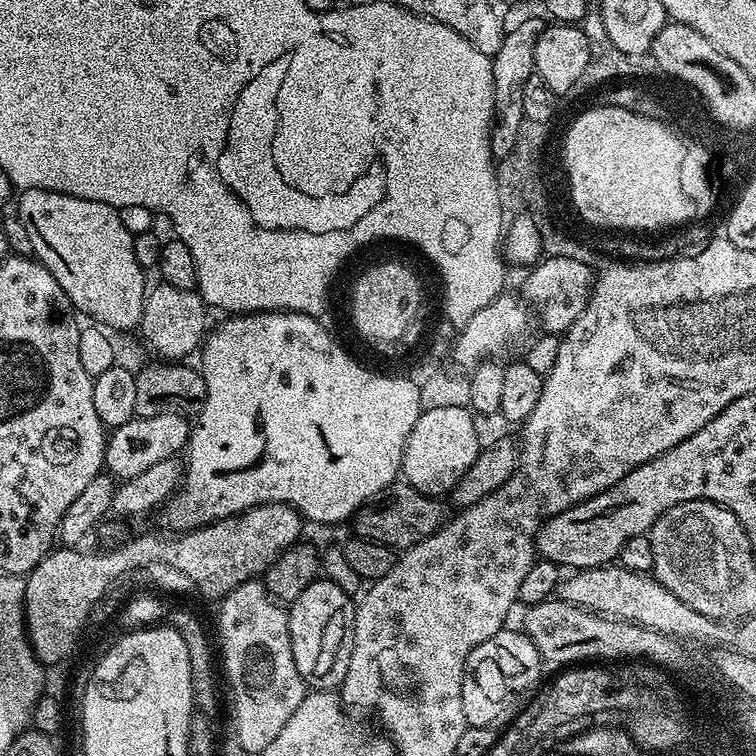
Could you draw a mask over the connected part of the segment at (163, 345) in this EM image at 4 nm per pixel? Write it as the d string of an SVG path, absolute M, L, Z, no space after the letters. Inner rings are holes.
M163 282L157 285L153 292L151 289L144 297L138 332L144 335L145 342L157 352L157 357L165 361L187 361L187 356L192 351L193 355L203 345L206 329L209 327L209 313L206 311L204 299L196 290L178 290L178 286L170 286Z

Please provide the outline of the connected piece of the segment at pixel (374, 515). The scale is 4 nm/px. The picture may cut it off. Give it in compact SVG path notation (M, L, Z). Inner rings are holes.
M397 482L375 502L369 502L357 511L354 517L355 535L361 540L373 540L393 550L407 550L427 538L445 523L446 515L440 509L441 501L423 496L407 482Z

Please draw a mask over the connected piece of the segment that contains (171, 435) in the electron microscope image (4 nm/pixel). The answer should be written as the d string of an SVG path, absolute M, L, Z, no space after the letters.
M159 410L153 416L135 416L130 422L113 429L105 445L105 467L117 479L136 477L142 470L150 470L154 462L183 453L188 447L188 437L193 425L180 412Z

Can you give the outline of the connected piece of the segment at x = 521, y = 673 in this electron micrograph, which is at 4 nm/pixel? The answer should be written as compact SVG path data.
M512 626L501 628L498 634L494 634L494 638L486 638L486 642L482 642L482 646L478 646L470 654L470 658L464 667L464 681L462 682L462 710L465 711L467 727L469 728L493 728L499 725L499 721L504 726L514 716L520 712L524 700L520 696L524 696L536 683L540 680L540 668L542 669L542 661L540 654L531 638L523 632L523 630L512 629Z

